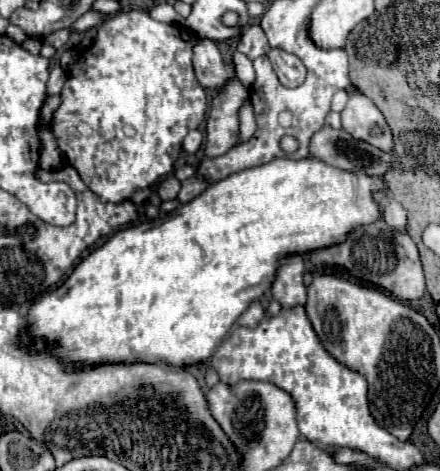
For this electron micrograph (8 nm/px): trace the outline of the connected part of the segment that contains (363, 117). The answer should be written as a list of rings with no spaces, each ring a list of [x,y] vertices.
[[[351,94],[345,110],[341,112],[341,118],[343,130],[347,130],[355,140],[369,142],[385,152],[393,150],[391,128],[381,110],[365,94]]]

